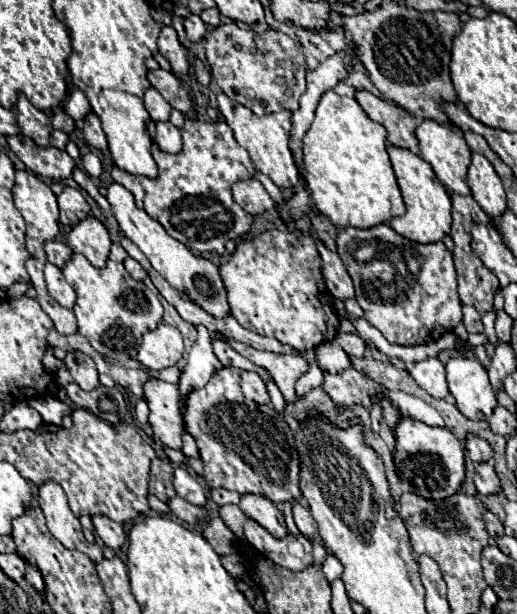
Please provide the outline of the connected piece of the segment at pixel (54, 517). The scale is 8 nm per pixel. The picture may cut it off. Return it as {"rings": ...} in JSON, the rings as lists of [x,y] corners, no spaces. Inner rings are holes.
{"rings":[[[47,482],[39,488],[39,506],[45,514],[47,520],[47,528],[49,532],[65,546],[71,550],[79,550],[83,554],[87,554],[93,560],[101,560],[103,552],[99,546],[89,544],[83,536],[79,518],[75,518],[75,514],[71,512],[69,504],[67,504],[67,496],[63,492],[63,488],[55,482]]]}

